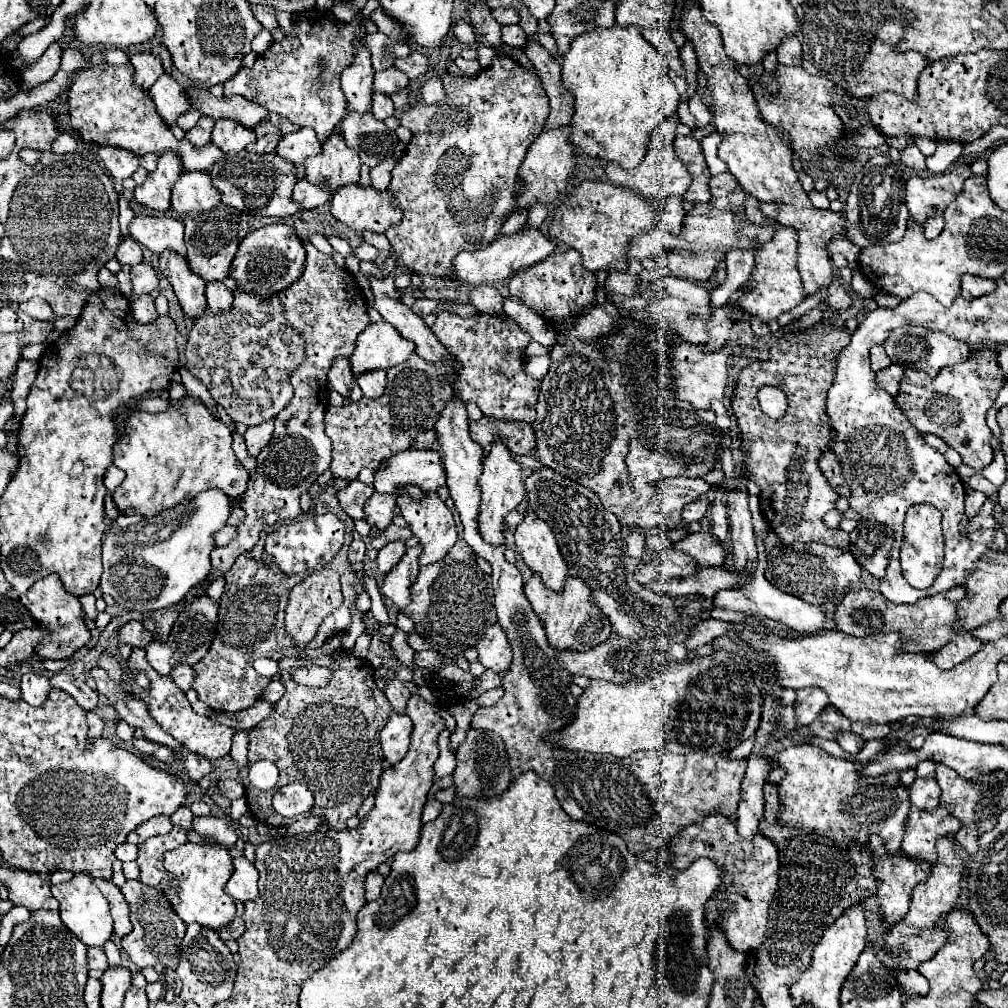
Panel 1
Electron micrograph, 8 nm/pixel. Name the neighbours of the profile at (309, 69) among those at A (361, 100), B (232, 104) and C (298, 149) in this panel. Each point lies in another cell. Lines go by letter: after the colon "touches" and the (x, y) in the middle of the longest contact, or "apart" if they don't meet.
A: touches (344, 69)
B: touches (249, 99)
C: touches (313, 130)

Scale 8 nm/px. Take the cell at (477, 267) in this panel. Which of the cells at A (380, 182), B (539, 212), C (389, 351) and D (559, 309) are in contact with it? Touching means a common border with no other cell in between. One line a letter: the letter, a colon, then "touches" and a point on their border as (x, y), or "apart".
A: apart
B: touches (533, 226)
C: apart
D: touches (536, 263)

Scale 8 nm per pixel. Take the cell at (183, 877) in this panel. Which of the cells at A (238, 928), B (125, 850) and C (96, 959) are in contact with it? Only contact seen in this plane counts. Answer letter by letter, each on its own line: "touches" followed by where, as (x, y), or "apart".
A: touches (227, 923)
B: apart
C: apart

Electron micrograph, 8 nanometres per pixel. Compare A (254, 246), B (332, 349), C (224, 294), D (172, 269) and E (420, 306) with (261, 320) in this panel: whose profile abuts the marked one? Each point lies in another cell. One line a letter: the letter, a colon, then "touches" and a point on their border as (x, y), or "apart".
A: touches (255, 292)
B: touches (304, 353)
C: touches (223, 310)
D: touches (199, 315)
E: apart

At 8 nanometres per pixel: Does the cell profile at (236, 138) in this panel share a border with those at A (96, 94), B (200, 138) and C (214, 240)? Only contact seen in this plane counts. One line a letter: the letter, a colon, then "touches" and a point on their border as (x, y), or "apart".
A: touches (218, 146)
B: touches (212, 130)
C: apart

